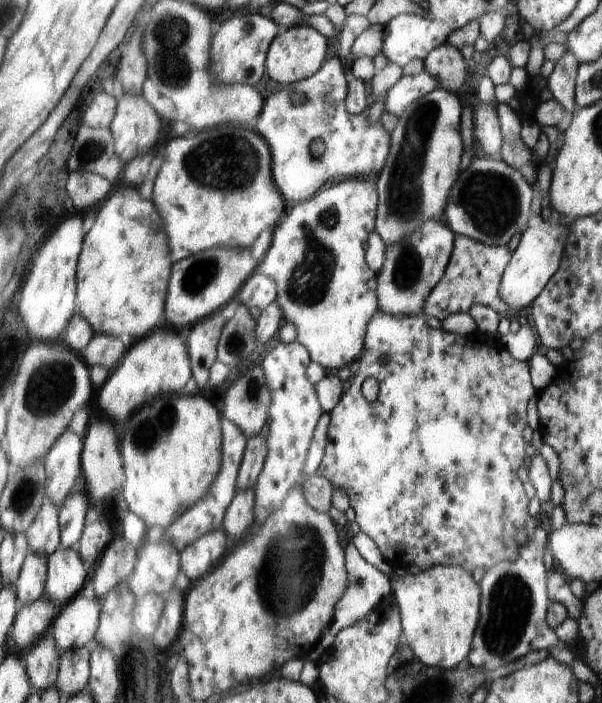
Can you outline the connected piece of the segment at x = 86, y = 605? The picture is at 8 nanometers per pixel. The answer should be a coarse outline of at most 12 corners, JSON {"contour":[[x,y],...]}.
{"contour":[[80,593],[55,621],[61,654],[96,639],[104,602]]}

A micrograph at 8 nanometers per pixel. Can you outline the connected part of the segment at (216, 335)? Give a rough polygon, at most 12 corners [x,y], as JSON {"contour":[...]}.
{"contour":[[222,313],[186,336],[192,378],[206,392],[226,322]]}

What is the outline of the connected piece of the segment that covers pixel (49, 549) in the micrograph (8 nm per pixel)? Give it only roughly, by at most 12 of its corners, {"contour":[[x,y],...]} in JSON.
{"contour":[[50,498],[26,533],[32,552],[52,558],[63,544],[60,511]]}

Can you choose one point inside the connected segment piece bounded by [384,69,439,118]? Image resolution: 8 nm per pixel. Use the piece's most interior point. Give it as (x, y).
(408, 89)

